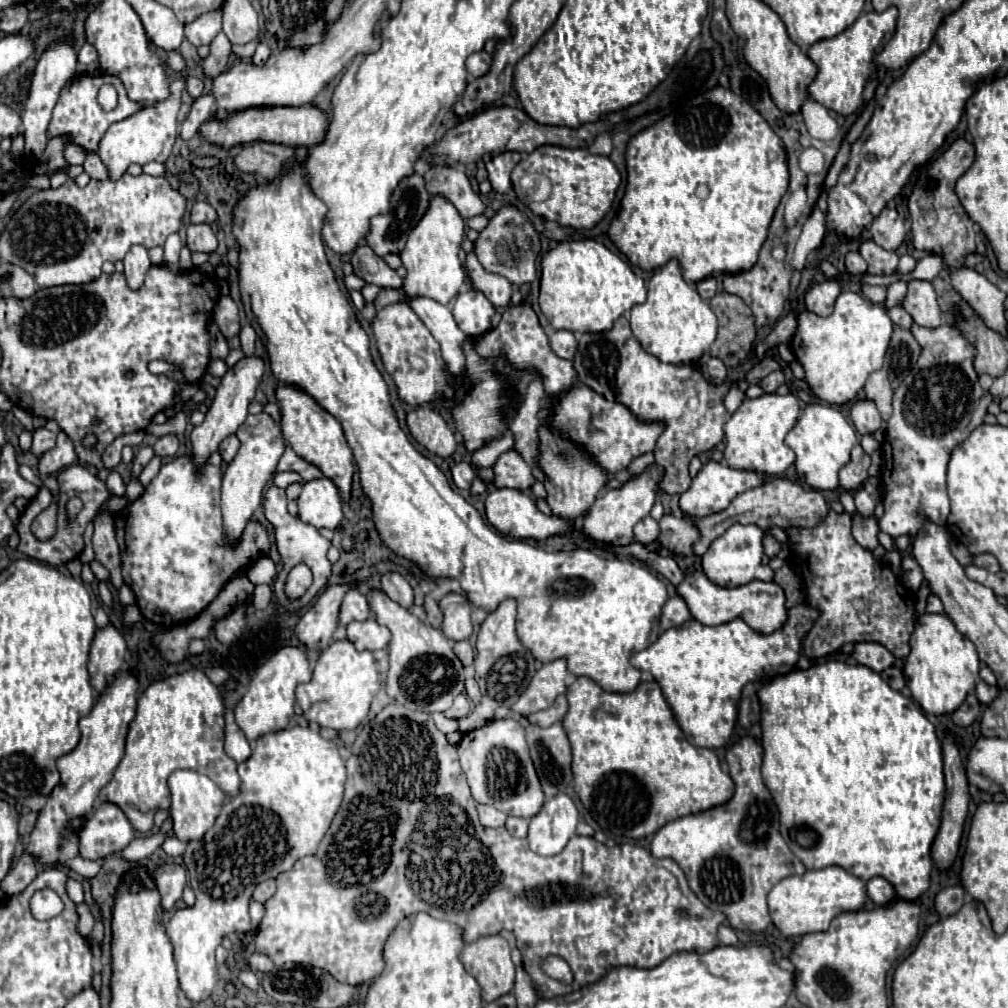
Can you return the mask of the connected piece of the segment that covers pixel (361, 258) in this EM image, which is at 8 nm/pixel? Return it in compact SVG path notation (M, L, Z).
M359 246L351 254L351 264L355 274L365 282L377 284L381 288L399 288L403 284L397 272L391 270L369 246Z

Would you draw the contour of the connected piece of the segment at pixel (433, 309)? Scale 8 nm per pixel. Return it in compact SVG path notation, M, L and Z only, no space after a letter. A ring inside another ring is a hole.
M413 298L411 308L419 316L419 320L429 328L433 338L441 344L441 354L443 354L443 360L447 362L449 376L453 380L465 382L463 344L465 340L471 340L471 338L459 330L451 310L431 298Z

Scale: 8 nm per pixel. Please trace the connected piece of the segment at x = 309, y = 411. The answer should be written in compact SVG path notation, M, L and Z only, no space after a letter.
M293 384L277 386L275 396L279 402L279 410L281 410L279 424L281 424L283 438L301 458L319 466L321 472L337 484L343 500L347 500L349 492L351 492L351 478L353 478L353 454L347 446L341 424L323 406L319 406L305 390L301 390Z

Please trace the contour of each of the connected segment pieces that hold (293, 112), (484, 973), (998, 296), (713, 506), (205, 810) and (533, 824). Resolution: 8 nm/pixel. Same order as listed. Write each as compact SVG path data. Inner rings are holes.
M299 106L299 108L249 108L243 112L233 114L229 120L211 120L201 126L203 136L209 142L215 142L219 146L237 146L245 142L255 142L255 140L265 140L265 142L277 142L277 144L287 144L287 146L307 146L311 148L313 144L321 142L327 130L327 120L325 114L315 108L315 106Z
M487 936L469 944L461 954L461 962L479 982L485 1002L493 1002L513 990L515 966L511 962L509 944L501 936Z
M965 266L949 268L949 276L953 288L957 288L957 292L961 292L965 300L969 300L969 306L985 320L985 324L1005 336L1005 294L983 274Z
M707 462L699 470L699 474L693 478L691 488L681 494L679 498L679 508L685 518L705 518L709 514L721 512L729 506L729 502L745 492L747 488L757 488L763 484L763 476L757 472L745 472L745 470L733 470L725 462Z
M175 770L169 776L169 790L171 790L171 816L173 816L173 832L181 842L193 842L201 840L201 836L215 824L215 818L219 816L223 808L225 794L221 788L205 774L199 774L195 770Z
M557 794L547 800L537 816L529 822L531 850L541 856L559 854L575 836L579 812L567 794Z

